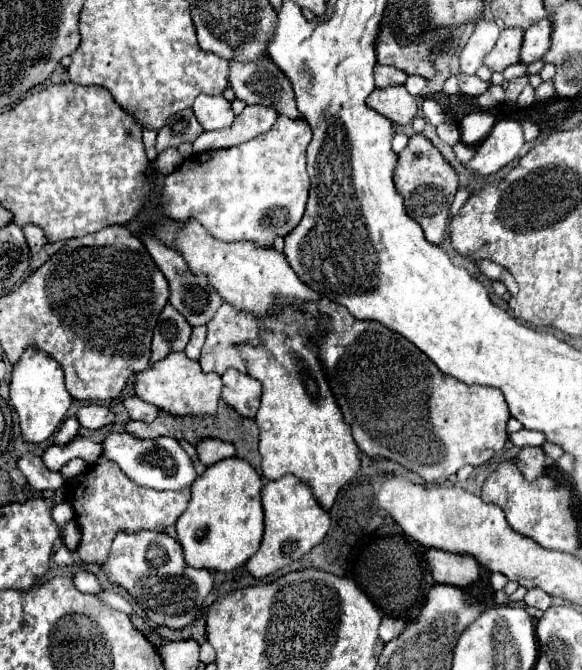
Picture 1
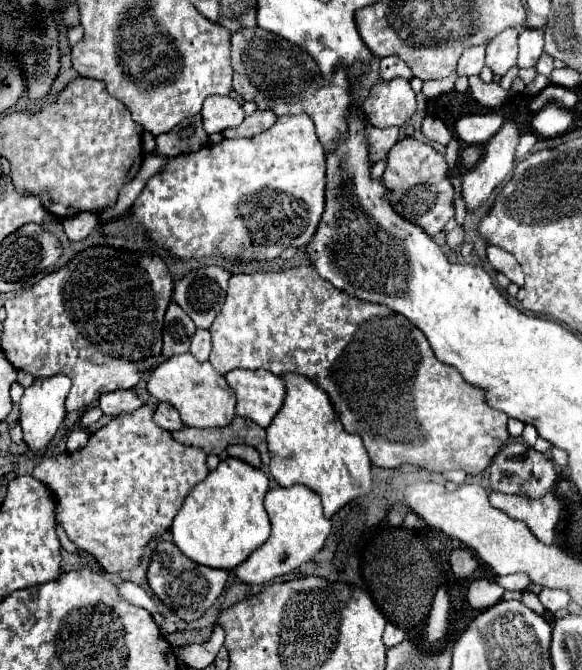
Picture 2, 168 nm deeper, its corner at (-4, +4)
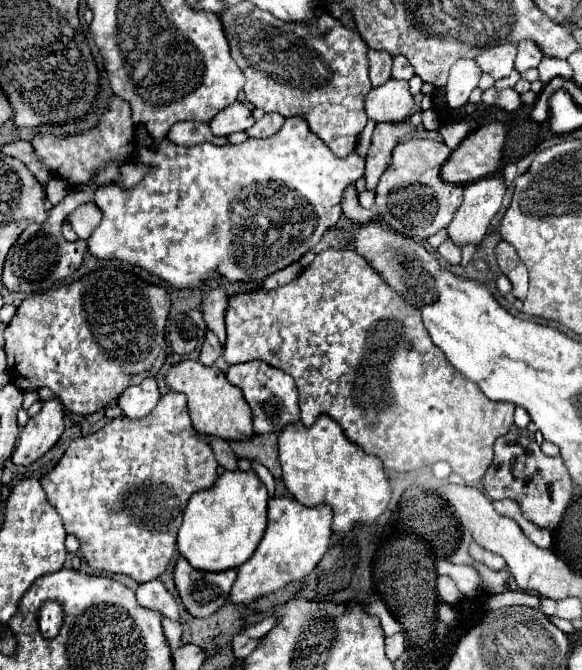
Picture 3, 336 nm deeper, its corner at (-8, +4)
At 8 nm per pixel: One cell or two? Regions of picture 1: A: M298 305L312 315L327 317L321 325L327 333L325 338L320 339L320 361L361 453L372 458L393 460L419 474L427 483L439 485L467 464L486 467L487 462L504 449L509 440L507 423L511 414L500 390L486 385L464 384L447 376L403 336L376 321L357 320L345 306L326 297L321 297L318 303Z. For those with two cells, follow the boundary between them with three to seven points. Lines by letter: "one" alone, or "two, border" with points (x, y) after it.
A: one

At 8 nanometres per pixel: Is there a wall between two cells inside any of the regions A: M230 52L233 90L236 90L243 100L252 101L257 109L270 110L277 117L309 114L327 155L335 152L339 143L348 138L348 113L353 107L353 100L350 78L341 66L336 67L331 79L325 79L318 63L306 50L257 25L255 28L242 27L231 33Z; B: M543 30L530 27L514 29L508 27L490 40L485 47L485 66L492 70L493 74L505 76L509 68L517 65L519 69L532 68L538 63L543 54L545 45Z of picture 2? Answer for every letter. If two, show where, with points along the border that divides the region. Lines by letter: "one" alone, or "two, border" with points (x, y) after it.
A: one
B: two, border (519, 29), (516, 38), (518, 46), (516, 64)

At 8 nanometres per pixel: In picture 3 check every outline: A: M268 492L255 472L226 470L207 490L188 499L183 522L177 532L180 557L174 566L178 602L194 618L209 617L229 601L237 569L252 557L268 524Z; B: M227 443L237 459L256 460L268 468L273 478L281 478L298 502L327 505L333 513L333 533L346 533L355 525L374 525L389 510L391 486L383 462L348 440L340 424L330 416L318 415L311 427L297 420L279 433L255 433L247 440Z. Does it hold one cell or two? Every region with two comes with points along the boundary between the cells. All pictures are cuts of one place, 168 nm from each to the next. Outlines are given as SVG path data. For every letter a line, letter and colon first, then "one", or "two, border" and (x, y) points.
A: two, border (180, 555), (194, 567), (205, 571), (236, 569)
B: two, border (277, 433), (276, 441), (281, 477)

